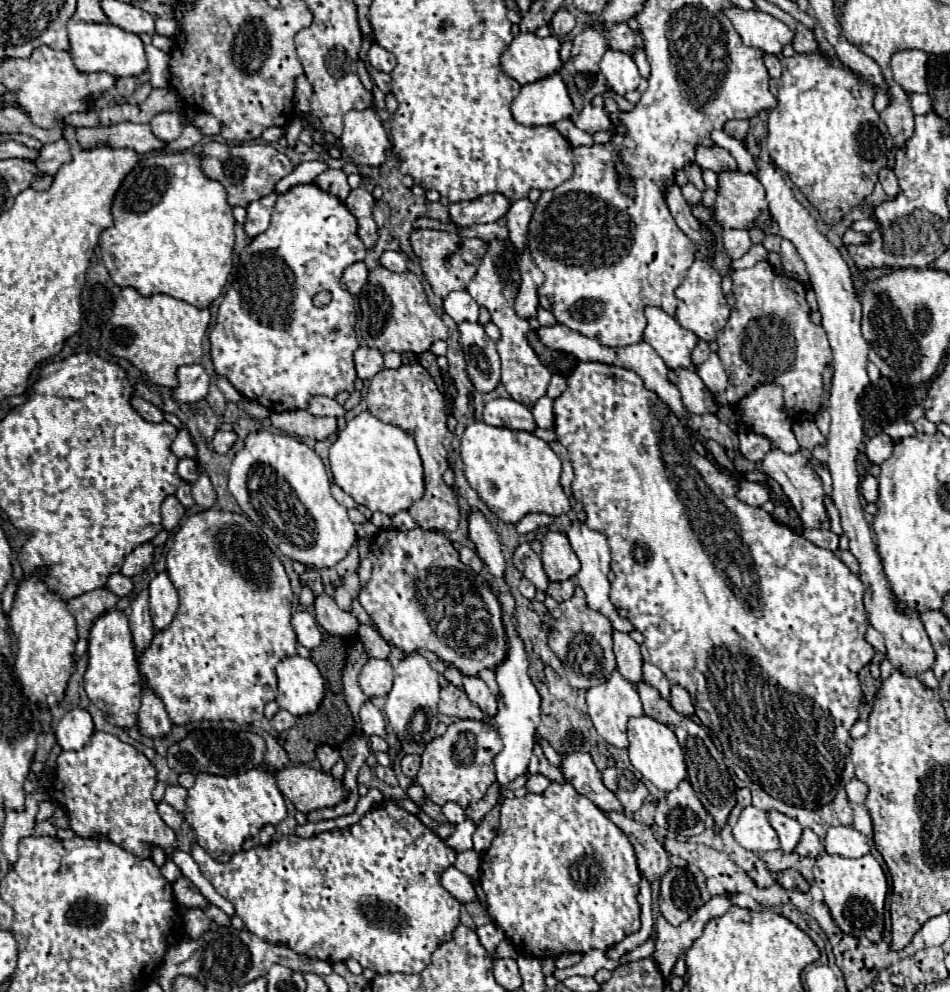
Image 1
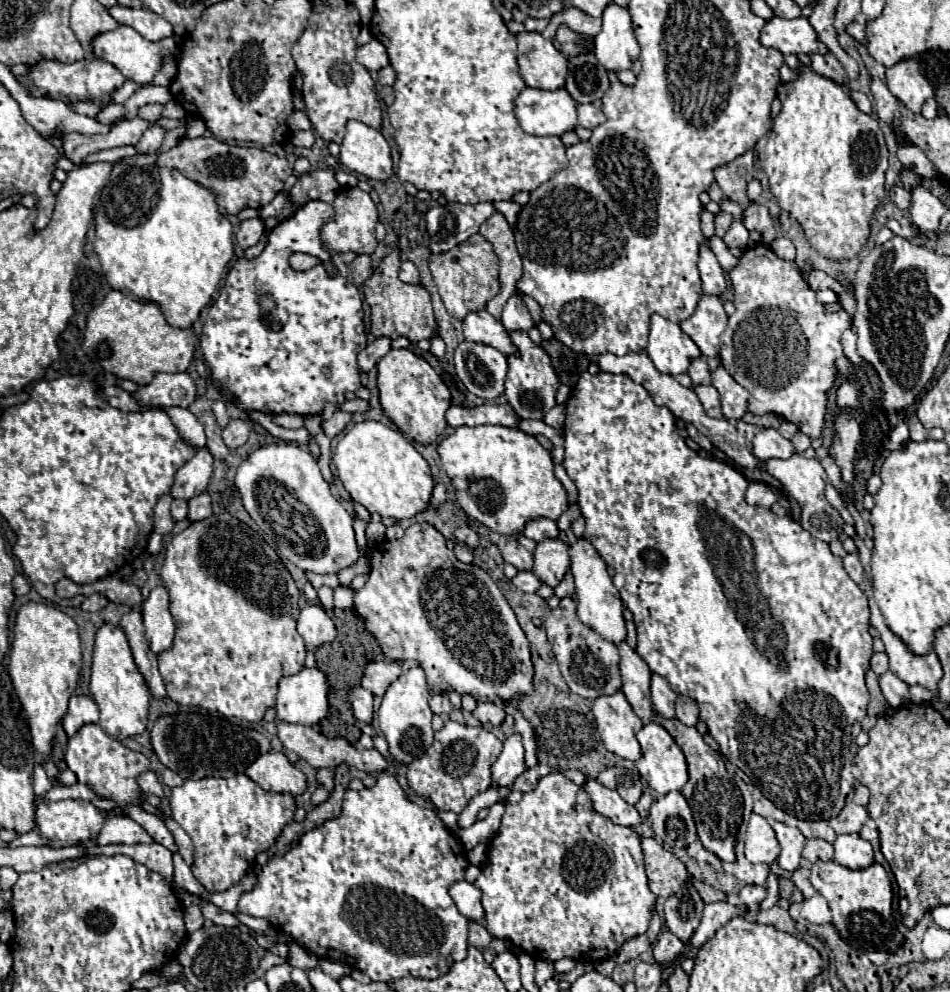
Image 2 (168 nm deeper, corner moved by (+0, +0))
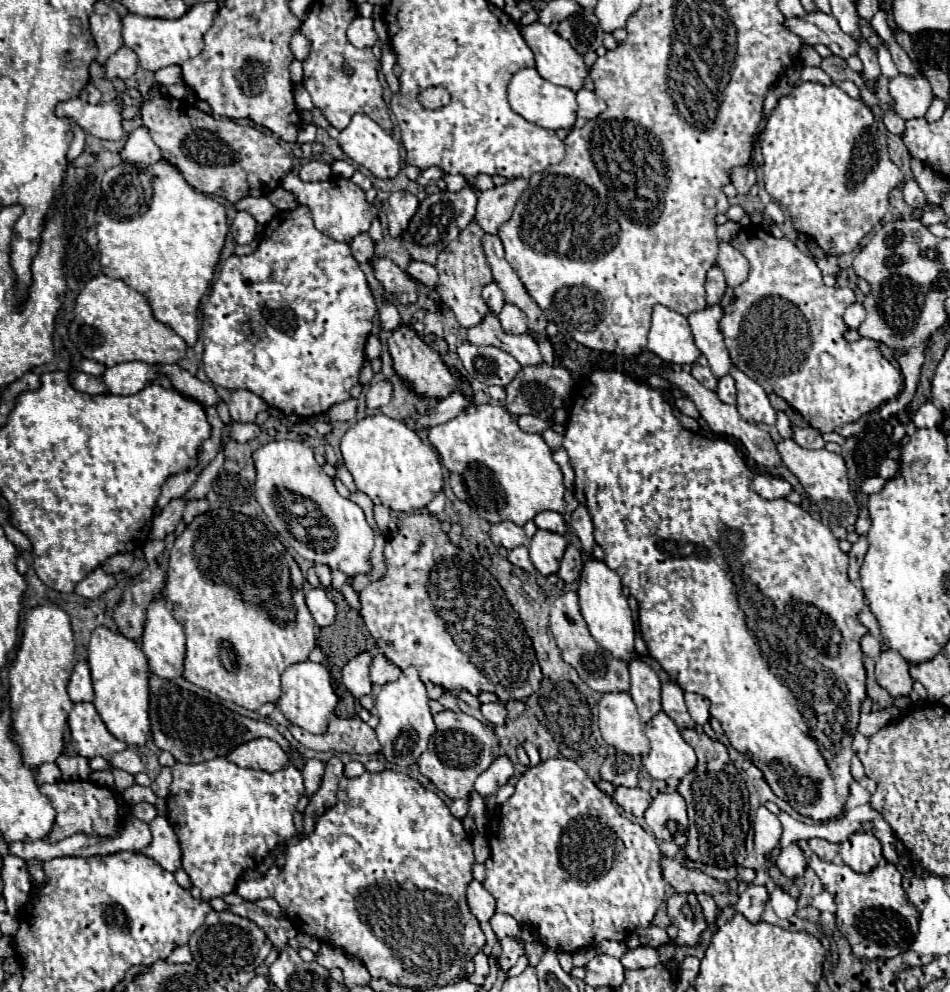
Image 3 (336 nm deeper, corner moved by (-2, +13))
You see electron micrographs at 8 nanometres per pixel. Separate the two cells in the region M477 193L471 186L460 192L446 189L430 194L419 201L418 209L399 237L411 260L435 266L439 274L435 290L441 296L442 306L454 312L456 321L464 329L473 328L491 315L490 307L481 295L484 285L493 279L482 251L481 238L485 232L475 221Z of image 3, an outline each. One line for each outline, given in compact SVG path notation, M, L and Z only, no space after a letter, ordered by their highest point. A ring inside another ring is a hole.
M473 186L464 188L460 192L449 192L446 189L437 194L430 194L427 198L419 201L418 209L408 223L408 227L399 237L411 260L435 266L439 254L445 250L452 240L458 238L460 232L470 222L475 221L477 193L477 189Z
M476 221L470 222L460 232L458 238L452 240L439 254L435 264L439 274L438 286L435 290L441 296L442 306L454 312L456 321L464 329L473 328L473 326L482 323L486 316L491 315L490 307L481 295L484 285L493 282L492 272L482 251L481 238L484 233Z

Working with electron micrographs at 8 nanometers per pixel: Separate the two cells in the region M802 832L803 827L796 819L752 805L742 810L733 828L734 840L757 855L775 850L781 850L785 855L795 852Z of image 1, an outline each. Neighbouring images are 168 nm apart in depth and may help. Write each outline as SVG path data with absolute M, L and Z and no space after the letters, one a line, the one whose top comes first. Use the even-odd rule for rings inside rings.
M752 805L742 810L733 835L740 846L757 855L779 850L777 833L769 823L768 812Z
M779 811L768 812L768 817L770 825L777 833L779 850L785 855L795 852L802 838L803 827L800 826L800 823Z

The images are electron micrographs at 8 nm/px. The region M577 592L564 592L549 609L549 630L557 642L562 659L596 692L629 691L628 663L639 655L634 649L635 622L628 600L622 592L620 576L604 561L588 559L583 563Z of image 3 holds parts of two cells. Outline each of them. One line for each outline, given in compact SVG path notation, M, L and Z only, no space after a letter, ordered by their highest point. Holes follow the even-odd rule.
M588 559L586 563L583 563L579 581L577 596L580 611L594 640L617 660L629 663L638 658L639 655L634 649L635 622L632 619L628 600L622 592L623 585L620 576L614 570L610 570L604 561Z
M564 592L552 602L549 609L549 630L554 635L562 659L578 672L578 676L581 676L592 690L603 695L629 691L631 681L628 663L614 658L591 636L580 611L577 592Z

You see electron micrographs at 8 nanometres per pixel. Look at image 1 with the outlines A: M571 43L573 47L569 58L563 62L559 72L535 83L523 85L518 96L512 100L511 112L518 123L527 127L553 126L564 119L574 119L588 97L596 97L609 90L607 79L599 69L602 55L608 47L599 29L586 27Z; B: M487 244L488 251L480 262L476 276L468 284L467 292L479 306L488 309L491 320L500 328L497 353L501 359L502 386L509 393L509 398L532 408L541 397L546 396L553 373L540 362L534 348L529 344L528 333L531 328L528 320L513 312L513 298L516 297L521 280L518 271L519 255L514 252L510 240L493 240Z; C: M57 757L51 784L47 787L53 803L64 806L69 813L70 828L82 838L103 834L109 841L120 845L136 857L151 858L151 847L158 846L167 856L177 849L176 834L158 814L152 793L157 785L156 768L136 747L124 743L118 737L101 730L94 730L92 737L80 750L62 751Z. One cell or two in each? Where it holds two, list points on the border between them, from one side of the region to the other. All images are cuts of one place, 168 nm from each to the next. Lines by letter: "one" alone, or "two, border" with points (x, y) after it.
A: two, border (559, 72), (558, 74), (566, 87), (576, 114)
B: one
C: one

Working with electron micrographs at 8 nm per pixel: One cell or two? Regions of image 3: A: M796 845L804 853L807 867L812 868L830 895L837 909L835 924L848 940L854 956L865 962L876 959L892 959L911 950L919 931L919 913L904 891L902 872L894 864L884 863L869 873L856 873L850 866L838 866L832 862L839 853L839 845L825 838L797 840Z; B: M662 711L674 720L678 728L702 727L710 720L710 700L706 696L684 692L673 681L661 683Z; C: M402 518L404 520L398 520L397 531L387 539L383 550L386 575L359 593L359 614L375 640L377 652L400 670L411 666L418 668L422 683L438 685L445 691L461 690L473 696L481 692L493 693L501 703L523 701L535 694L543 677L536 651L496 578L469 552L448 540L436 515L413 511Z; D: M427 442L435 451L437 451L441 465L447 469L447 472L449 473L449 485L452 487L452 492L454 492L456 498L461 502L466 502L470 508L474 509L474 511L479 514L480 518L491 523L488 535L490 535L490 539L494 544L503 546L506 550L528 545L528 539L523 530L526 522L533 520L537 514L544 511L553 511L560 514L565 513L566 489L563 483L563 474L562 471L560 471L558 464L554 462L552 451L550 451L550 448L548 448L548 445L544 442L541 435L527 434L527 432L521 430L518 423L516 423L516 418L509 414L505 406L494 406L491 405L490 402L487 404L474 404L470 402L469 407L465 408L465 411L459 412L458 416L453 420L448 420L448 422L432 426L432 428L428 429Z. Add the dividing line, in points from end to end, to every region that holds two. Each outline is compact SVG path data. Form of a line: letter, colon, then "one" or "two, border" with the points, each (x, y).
A: two, border (807, 841), (807, 846), (815, 855), (831, 862)
B: two, border (684, 692), (685, 706), (689, 716), (697, 725)
C: one
D: two, border (491, 524), (508, 520), (522, 527)

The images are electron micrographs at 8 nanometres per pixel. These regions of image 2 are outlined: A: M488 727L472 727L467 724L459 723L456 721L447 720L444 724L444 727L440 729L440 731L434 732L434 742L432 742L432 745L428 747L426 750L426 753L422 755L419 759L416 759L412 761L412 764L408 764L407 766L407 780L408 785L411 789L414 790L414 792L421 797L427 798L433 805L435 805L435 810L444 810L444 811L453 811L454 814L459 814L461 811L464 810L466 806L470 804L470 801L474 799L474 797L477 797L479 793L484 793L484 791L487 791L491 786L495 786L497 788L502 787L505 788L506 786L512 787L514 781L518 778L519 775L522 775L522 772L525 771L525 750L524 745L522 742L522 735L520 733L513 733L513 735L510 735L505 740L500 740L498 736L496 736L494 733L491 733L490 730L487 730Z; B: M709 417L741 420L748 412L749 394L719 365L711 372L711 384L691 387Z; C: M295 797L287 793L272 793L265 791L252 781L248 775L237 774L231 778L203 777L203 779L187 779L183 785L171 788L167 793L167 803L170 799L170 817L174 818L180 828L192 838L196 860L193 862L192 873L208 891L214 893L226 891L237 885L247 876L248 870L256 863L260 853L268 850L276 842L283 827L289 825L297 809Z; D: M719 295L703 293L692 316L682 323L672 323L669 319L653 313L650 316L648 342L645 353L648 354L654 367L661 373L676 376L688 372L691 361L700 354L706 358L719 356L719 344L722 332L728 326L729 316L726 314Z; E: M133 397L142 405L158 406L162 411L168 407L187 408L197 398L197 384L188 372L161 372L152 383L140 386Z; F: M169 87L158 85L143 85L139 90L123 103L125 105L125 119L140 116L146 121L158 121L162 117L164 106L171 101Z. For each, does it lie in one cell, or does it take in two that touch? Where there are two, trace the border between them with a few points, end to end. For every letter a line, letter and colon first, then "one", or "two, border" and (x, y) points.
A: two, border (503, 740), (502, 750), (490, 768), (493, 785)
B: two, border (711, 384), (719, 395), (720, 410), (723, 417)
C: one
D: two, border (679, 323), (681, 329), (699, 348), (701, 353)
E: one
F: two, border (164, 105), (160, 103), (145, 104), (138, 111), (138, 114)

